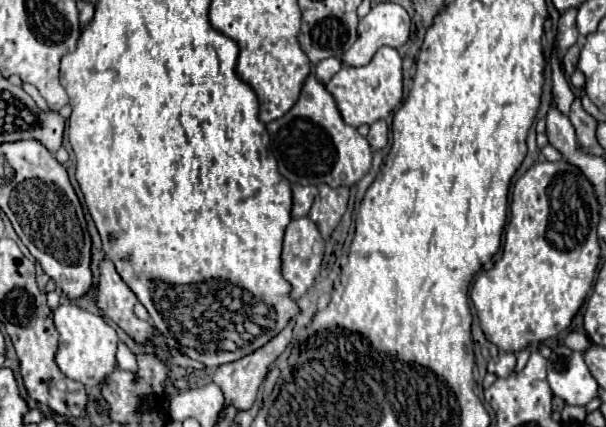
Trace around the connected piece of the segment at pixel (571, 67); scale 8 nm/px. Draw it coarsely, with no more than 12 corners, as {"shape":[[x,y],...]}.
{"shape":[[583,40],[569,48],[565,54],[565,74],[571,76],[577,70],[579,52]]}

